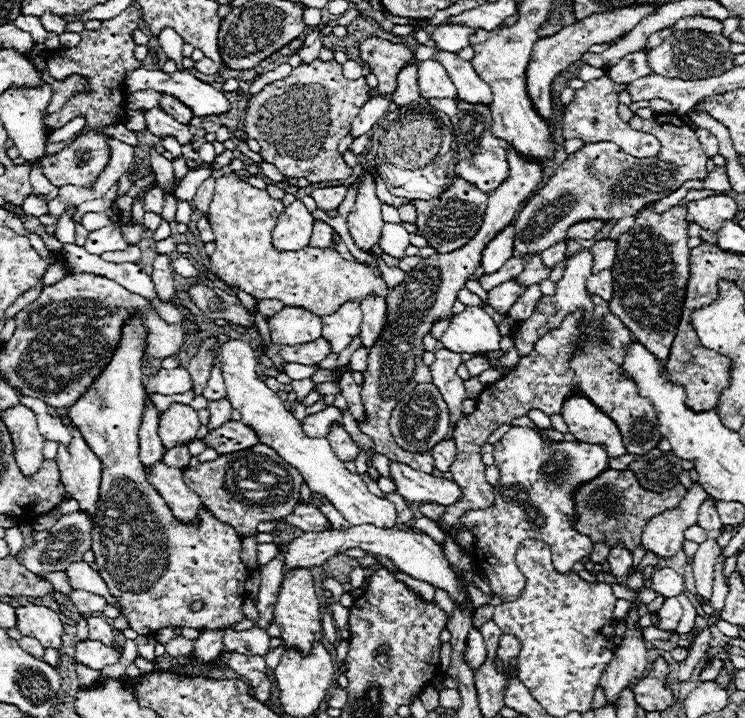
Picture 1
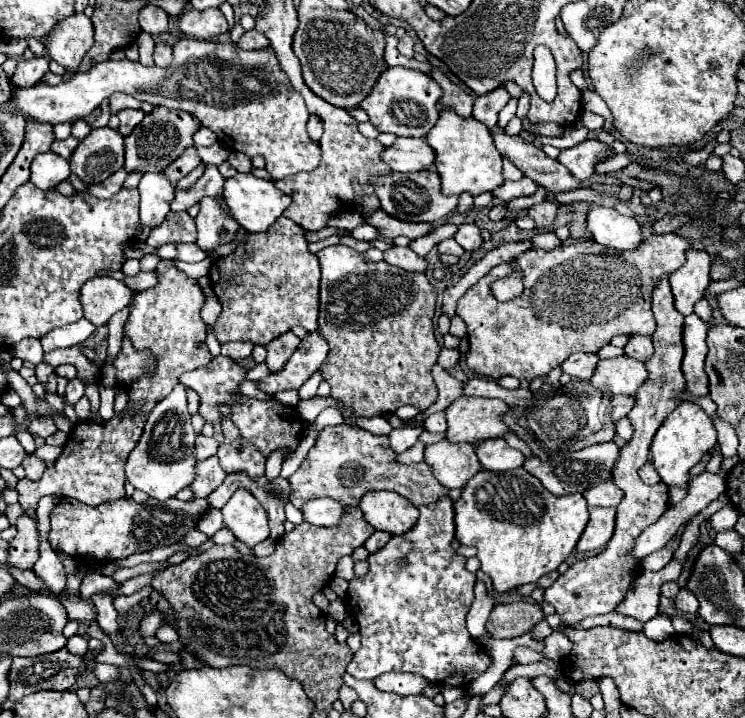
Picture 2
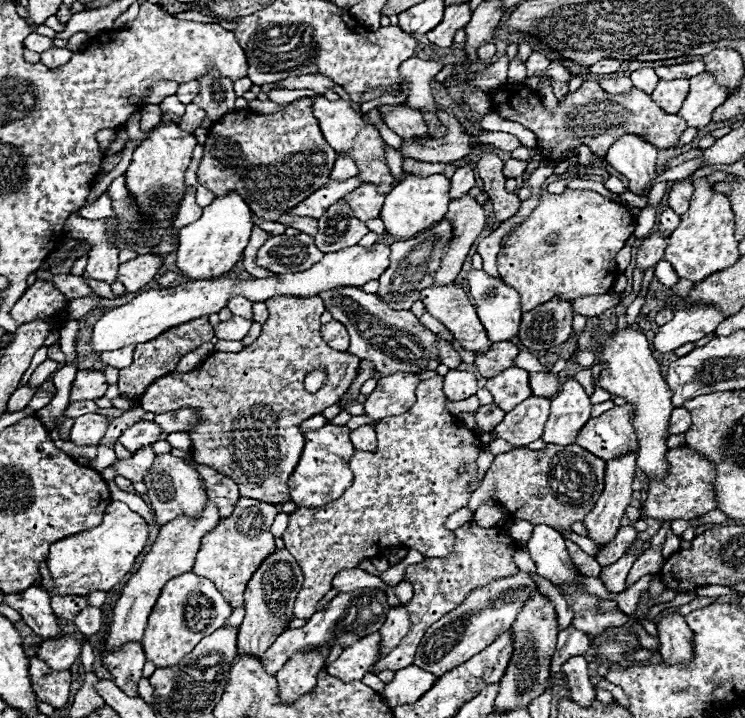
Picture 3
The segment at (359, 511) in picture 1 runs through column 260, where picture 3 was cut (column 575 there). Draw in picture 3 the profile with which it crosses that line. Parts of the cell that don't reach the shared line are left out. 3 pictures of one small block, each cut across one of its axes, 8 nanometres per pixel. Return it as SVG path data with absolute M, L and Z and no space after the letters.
M576 380L564 382L552 400L542 440L546 444L576 444L580 426L584 426L584 422L590 418L590 406L590 396Z

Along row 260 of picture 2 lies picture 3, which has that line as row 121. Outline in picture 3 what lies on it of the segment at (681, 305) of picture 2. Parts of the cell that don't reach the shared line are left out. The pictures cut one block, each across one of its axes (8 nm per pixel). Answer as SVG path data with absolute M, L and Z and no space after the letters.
M702 72L690 78L690 94L680 108L680 116L690 128L704 128L710 122L710 116L716 106L728 98L728 92L720 88L712 74Z

